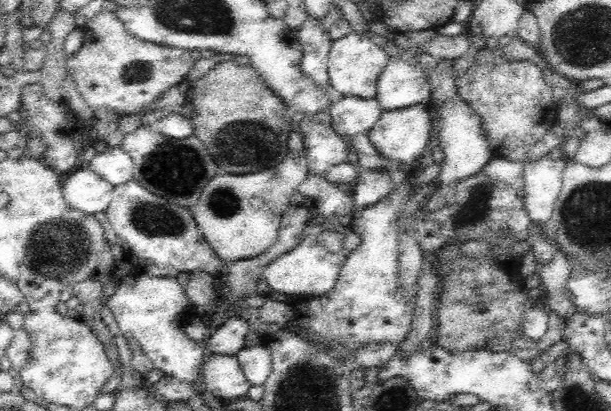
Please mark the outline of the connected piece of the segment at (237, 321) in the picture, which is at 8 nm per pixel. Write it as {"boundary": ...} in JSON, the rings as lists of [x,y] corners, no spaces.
{"boundary":[[[237,317],[224,322],[204,340],[206,354],[236,355],[245,344],[247,332],[252,330],[246,319]]]}

